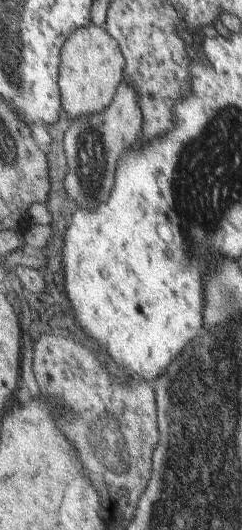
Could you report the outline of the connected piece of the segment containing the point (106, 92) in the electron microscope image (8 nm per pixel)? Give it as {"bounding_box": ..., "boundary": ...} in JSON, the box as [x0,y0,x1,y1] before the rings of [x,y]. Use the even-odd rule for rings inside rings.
{"bounding_box":[59,23,127,124],"boundary":[[[92,23],[90,26],[80,28],[69,35],[61,53],[61,69],[59,83],[61,86],[61,102],[70,124],[83,117],[103,114],[106,108],[114,101],[118,88],[125,79],[127,61],[122,53],[121,45],[114,39],[107,27],[98,27]]]}

